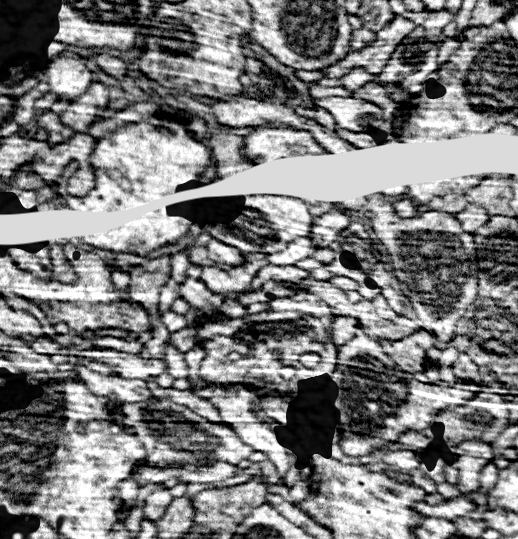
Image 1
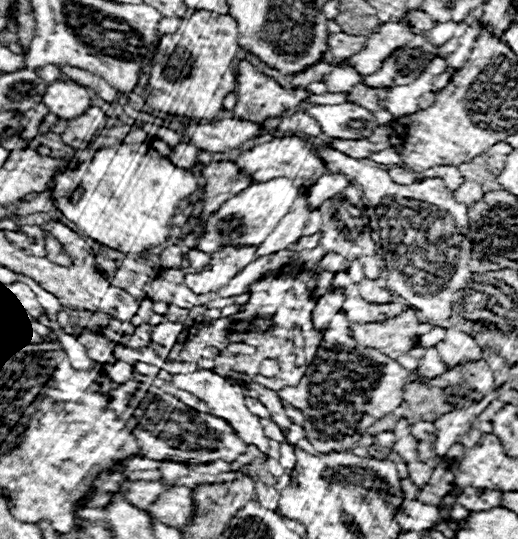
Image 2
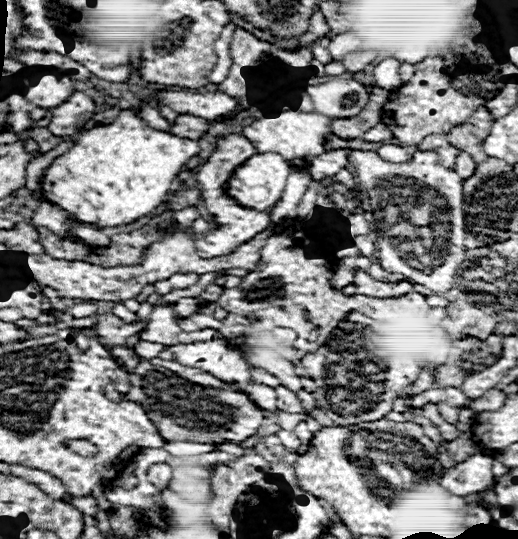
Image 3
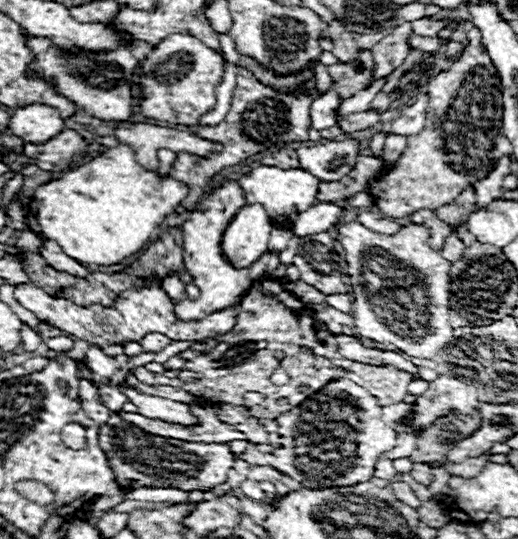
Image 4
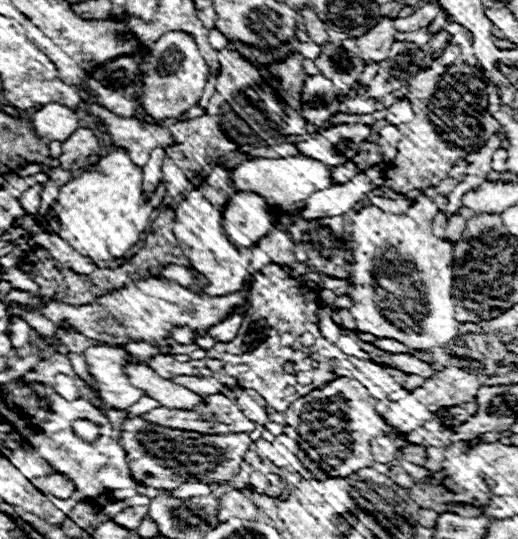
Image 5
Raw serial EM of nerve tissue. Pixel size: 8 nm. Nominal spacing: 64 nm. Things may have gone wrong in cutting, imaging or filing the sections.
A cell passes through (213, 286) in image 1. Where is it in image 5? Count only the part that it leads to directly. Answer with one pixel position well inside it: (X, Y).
(199, 231)

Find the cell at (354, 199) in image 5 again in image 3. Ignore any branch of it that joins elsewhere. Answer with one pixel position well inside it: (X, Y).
(329, 164)

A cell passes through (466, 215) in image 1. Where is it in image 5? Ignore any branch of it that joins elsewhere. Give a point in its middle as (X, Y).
(455, 228)

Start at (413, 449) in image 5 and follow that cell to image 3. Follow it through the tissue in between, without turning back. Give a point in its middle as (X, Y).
(451, 414)

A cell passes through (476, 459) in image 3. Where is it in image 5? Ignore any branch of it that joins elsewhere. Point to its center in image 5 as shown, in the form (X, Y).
(462, 530)

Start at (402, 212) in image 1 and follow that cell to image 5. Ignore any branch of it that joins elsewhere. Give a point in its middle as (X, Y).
(400, 206)

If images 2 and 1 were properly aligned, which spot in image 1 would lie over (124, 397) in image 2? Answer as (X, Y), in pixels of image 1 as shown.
(141, 413)

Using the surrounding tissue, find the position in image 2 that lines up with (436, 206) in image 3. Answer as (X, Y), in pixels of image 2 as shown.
(444, 231)

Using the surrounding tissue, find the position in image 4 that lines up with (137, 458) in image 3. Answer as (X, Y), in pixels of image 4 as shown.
(91, 506)

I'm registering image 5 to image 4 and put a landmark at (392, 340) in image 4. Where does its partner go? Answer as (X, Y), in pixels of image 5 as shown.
(390, 332)

